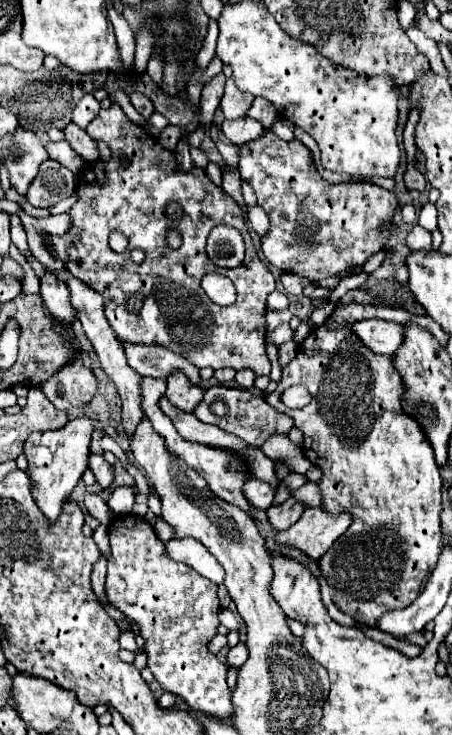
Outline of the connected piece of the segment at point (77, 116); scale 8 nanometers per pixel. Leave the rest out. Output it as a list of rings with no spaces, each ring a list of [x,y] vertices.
[[[85,94],[85,96],[79,100],[79,104],[75,106],[75,110],[73,110],[73,122],[75,122],[79,128],[87,128],[89,122],[99,114],[99,110],[101,110],[99,100],[95,100],[93,94]]]

